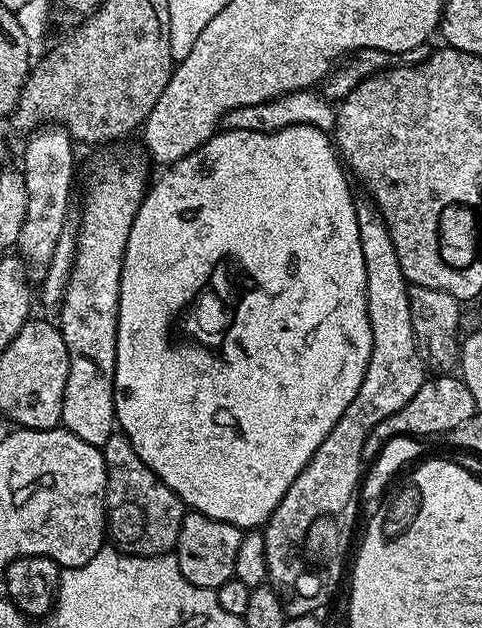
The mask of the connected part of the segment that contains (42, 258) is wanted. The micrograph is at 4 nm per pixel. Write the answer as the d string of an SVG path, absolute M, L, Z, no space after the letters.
M44 125L32 130L29 138L21 164L29 205L25 205L25 225L21 225L17 255L29 268L30 274L41 281L47 275L49 261L53 261L57 240L68 226L67 206L71 203L71 182L75 179L76 148L71 134L58 125Z

